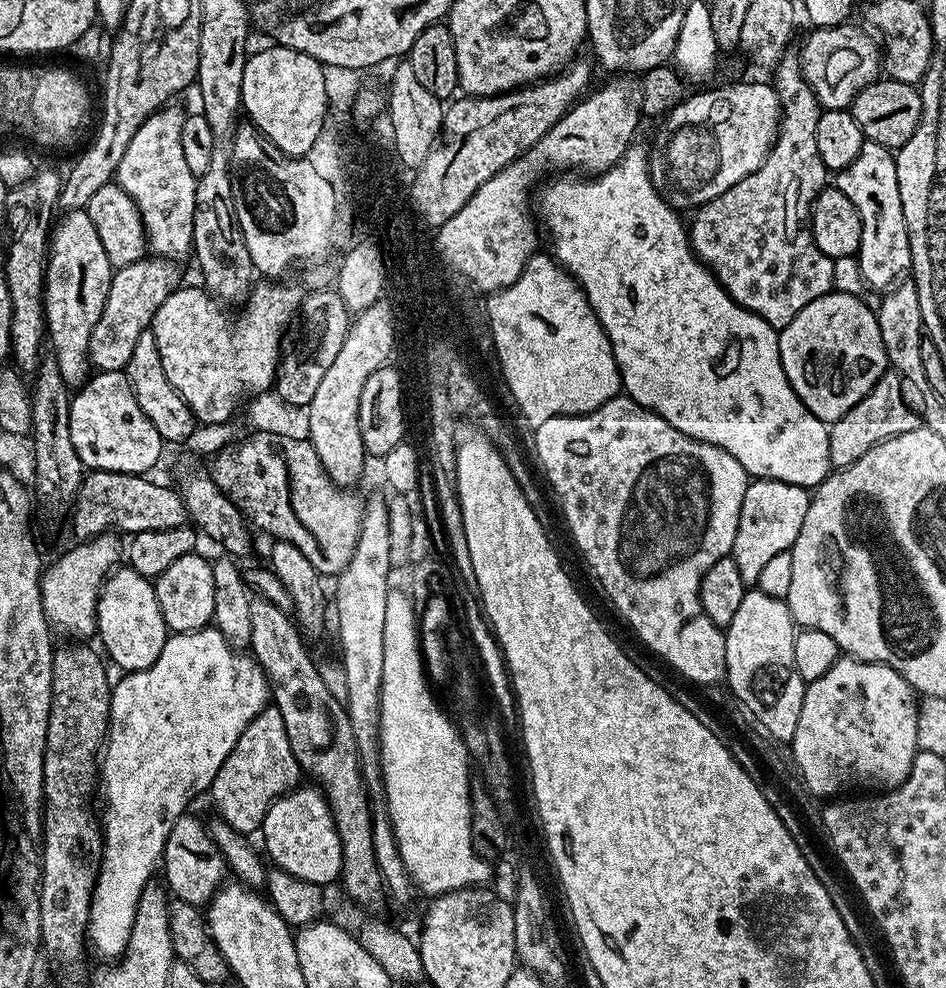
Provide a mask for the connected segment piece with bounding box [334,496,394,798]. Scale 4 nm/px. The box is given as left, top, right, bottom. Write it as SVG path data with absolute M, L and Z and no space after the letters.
M384 496L367 497L364 500L362 514L362 530L358 538L358 546L354 546L354 554L350 562L339 576L336 584L336 632L340 635L340 656L338 663L344 667L346 674L346 707L350 726L354 726L354 742L358 742L358 758L360 773L364 784L368 787L368 795L380 798L384 795L384 775L380 765L380 691L382 690L382 661L386 655L382 630L386 630L386 598L390 591L388 575L394 569L390 562L390 518L388 517L388 501Z

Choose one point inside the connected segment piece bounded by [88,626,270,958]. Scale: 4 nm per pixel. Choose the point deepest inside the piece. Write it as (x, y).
(171, 726)

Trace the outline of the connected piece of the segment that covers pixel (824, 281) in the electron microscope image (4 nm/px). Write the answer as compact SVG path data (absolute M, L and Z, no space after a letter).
M788 50L784 53L774 69L774 75L774 87L782 111L772 149L768 151L762 166L754 170L754 174L742 178L742 182L734 182L734 186L730 186L726 194L718 194L718 198L695 209L693 216L696 217L692 224L690 220L688 228L688 243L692 245L696 259L711 270L734 302L758 314L758 318L779 330L794 322L794 314L798 314L802 306L810 306L810 302L833 291L832 279L836 276L837 265L832 257L822 254L822 250L818 250L818 246L812 241L810 223L816 197L830 180L830 173L824 167L822 158L818 158L818 118L822 109L816 101L816 95L812 93L812 87L804 81L800 58L795 51Z

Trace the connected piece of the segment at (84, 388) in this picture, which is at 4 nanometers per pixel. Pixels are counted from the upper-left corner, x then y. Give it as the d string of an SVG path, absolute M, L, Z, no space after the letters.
M97 371L95 375L79 385L77 392L80 393L77 396L75 393L68 405L70 442L74 442L78 458L88 470L151 473L151 468L160 460L160 451L166 448L165 441L154 430L154 422L142 414L142 406L138 406L138 398L134 398L132 384L124 372Z

